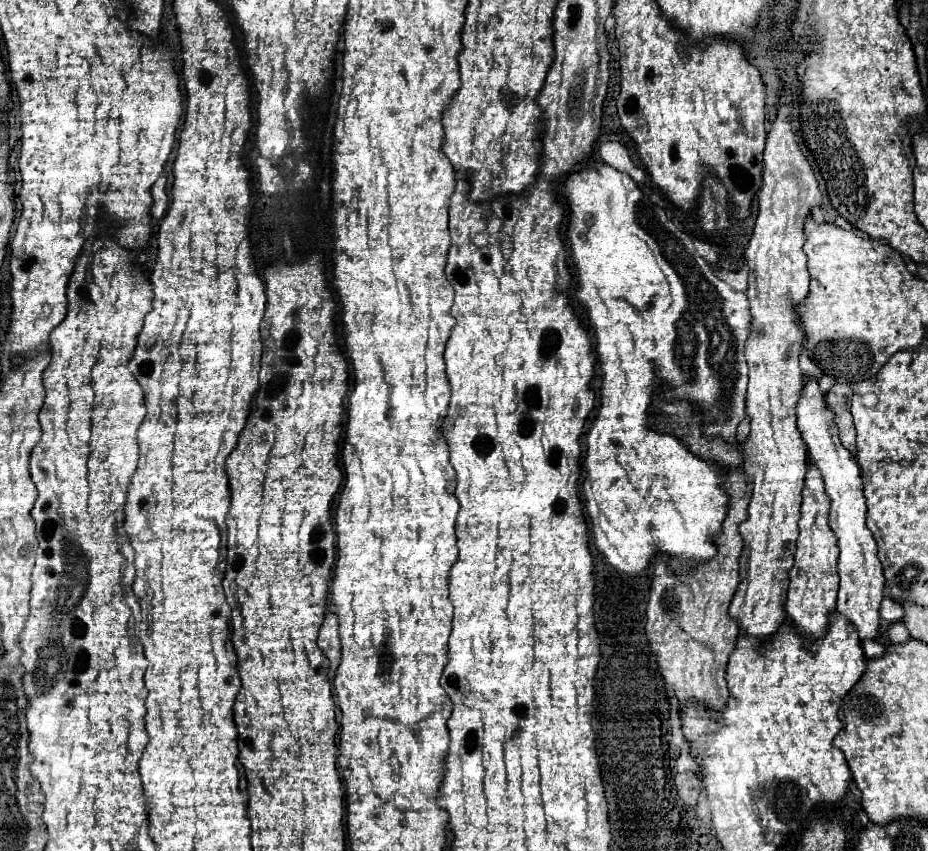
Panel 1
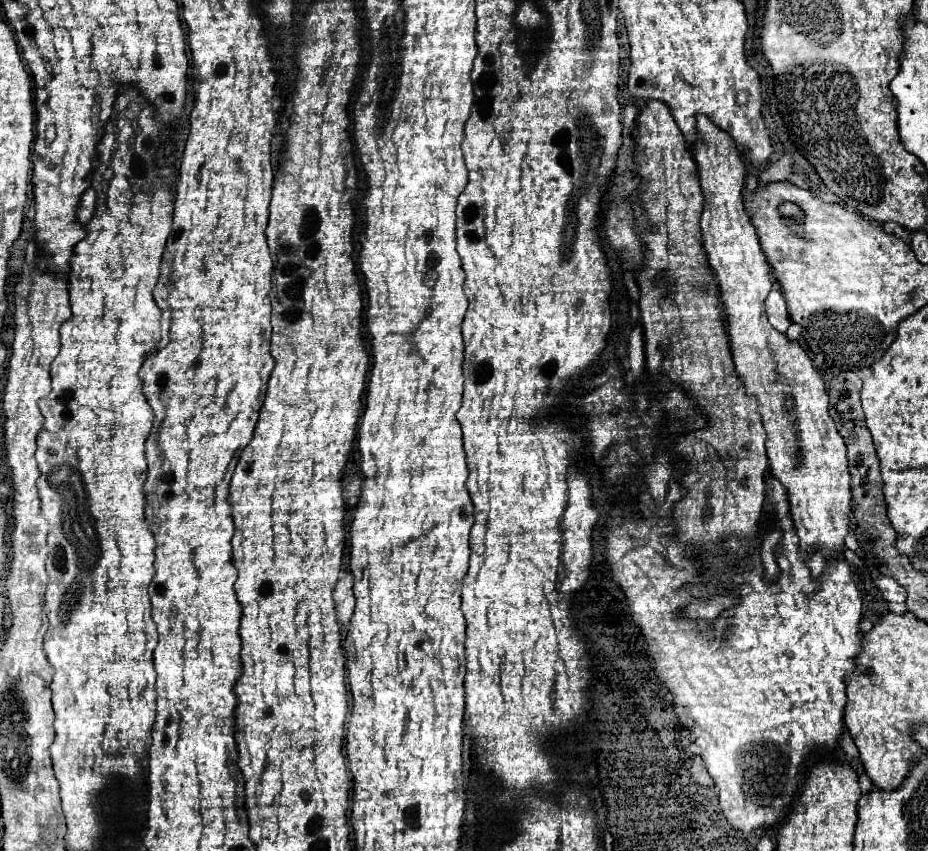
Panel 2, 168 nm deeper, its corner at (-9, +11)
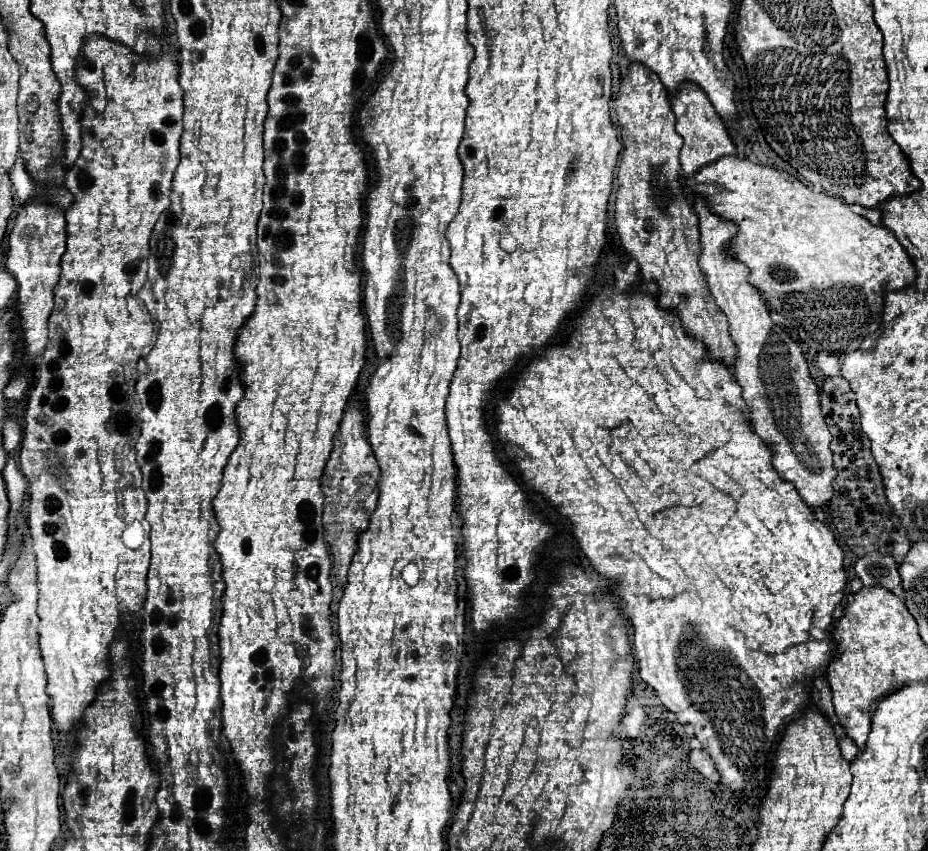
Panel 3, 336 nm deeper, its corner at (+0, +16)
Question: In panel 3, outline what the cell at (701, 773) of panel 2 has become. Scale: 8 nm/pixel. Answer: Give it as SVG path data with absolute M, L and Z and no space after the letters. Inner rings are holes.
M692 750L692 752L690 752L690 766L692 766L694 770L698 770L704 778L710 778L710 776L716 772L714 762L712 762L712 760L708 758L708 754L702 752L702 750Z

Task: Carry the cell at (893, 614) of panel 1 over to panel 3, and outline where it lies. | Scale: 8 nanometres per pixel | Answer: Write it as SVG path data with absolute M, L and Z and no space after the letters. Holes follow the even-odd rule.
M874 552L866 554L856 562L856 574L864 582L864 586L882 586L886 590L894 590L900 586L900 574L892 556Z

